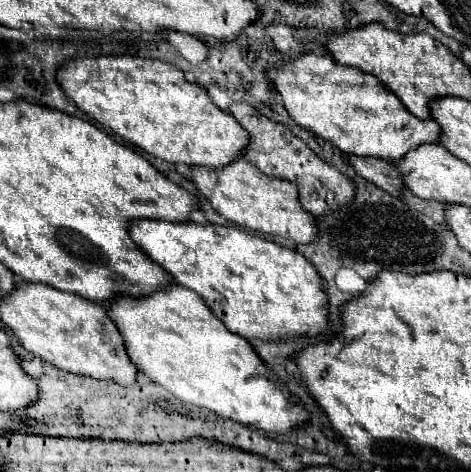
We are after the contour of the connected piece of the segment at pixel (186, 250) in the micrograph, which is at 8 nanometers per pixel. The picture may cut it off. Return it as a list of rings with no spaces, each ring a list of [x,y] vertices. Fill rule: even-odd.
[[[136,220],[130,224],[134,242],[164,270],[168,270],[176,284],[198,292],[216,316],[232,330],[248,340],[280,340],[296,336],[318,336],[328,328],[328,294],[322,278],[312,262],[296,250],[284,248],[272,240],[248,234],[236,226],[200,226],[170,224],[166,220]]]

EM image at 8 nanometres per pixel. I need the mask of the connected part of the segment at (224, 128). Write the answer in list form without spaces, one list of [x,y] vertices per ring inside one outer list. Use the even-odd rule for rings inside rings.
[[[138,56],[68,60],[58,82],[76,106],[100,126],[170,164],[220,168],[242,158],[250,134],[232,114],[220,110],[200,84],[190,84],[174,64]]]

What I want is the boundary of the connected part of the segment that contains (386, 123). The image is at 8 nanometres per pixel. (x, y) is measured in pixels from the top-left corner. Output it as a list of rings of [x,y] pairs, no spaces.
[[[302,54],[292,66],[272,70],[268,78],[282,96],[284,108],[292,120],[298,126],[312,130],[316,136],[330,140],[344,154],[398,162],[408,150],[414,150],[420,144],[440,142],[442,130],[434,120],[412,116],[396,94],[376,76],[338,64],[328,54]]]

